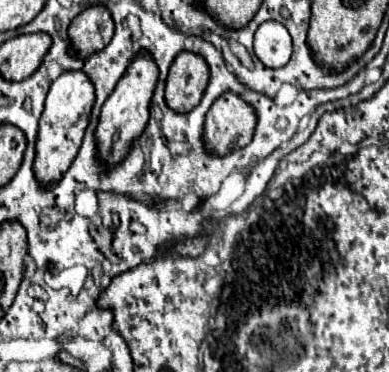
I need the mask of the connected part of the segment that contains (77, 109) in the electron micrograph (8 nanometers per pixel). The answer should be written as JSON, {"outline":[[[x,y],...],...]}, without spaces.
{"outline":[[[63,72],[51,84],[51,90],[45,100],[45,110],[39,120],[39,134],[35,142],[35,164],[33,164],[35,178],[43,188],[57,184],[59,176],[63,176],[63,172],[67,172],[67,168],[73,164],[85,128],[89,124],[93,102],[95,102],[95,90],[83,72]]]}

